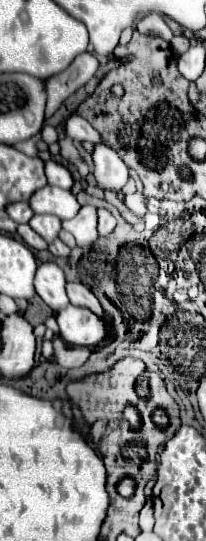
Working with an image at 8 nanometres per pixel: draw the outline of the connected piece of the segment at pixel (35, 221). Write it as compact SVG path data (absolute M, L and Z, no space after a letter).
M35 214L29 222L29 226L41 234L41 238L45 238L49 244L57 238L59 230L61 230L61 220L55 216L39 216Z

